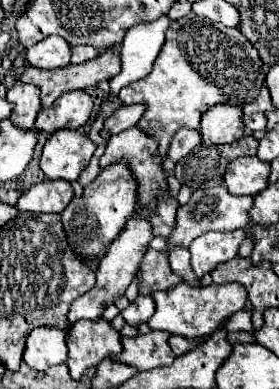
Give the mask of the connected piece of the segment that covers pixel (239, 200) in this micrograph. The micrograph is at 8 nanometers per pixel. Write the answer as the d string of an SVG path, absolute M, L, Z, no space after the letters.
M224 185L212 187L212 189L198 189L192 193L190 201L178 209L178 223L174 233L168 237L168 249L172 245L190 245L196 237L200 237L206 231L232 231L232 229L246 229L248 223L248 211L252 209L252 197L248 195L232 195Z

